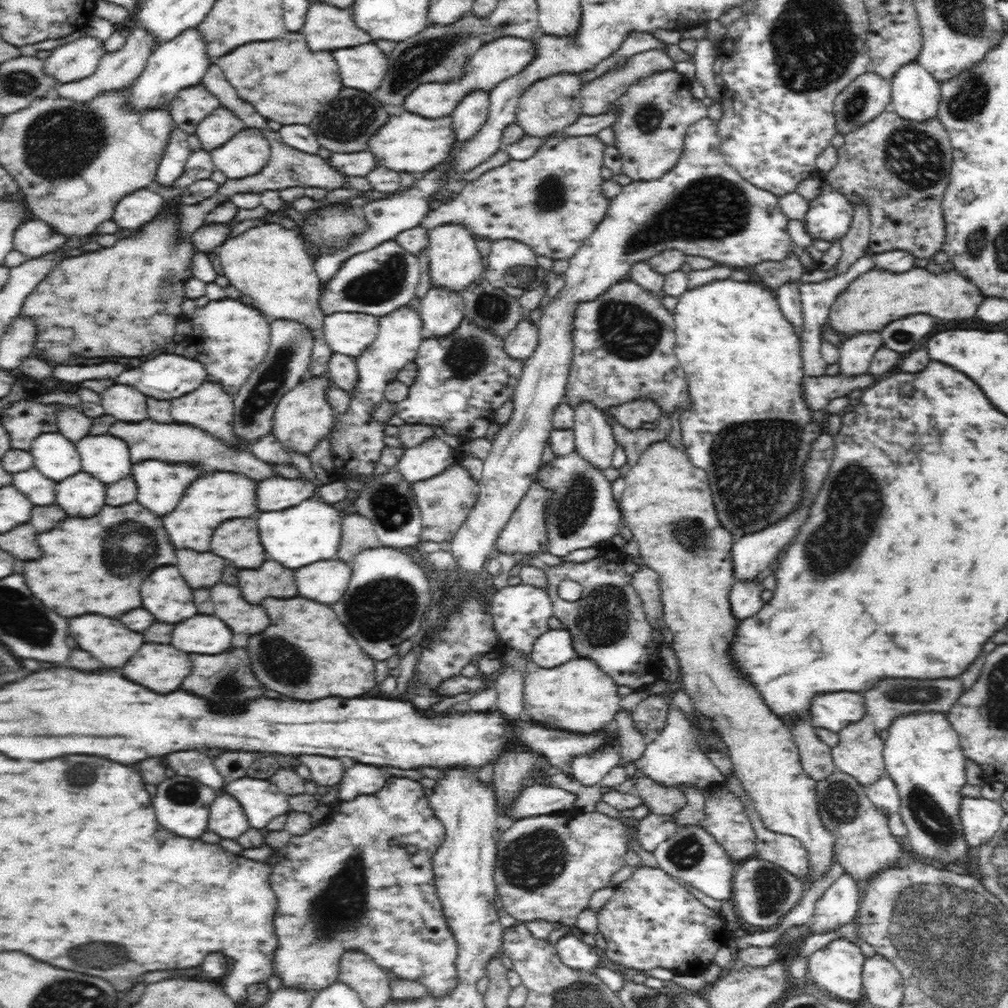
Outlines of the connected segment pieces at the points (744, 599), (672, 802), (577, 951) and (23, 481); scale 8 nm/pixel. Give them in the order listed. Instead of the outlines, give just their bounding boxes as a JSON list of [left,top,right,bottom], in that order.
[[729,580,764,621],[633,777,686,815],[556,931,600,972],[14,468,54,506]]

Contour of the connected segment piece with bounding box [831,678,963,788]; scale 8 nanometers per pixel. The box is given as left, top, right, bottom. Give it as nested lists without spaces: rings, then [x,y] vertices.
[[[960,678],[950,680],[882,680],[878,686],[862,693],[864,716],[838,732],[839,742],[831,747],[831,755],[838,771],[853,777],[868,788],[885,775],[884,741],[880,731],[888,729],[896,717],[908,713],[938,712],[946,714],[963,693]]]

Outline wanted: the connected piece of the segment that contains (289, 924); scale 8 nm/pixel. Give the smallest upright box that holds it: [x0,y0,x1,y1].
[269,778,458,998]

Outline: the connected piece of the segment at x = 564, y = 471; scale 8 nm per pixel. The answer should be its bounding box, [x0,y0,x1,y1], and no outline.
[537,451,622,557]

